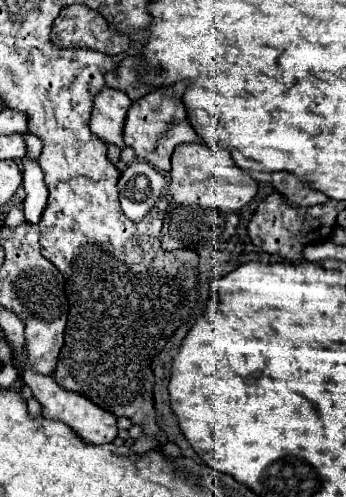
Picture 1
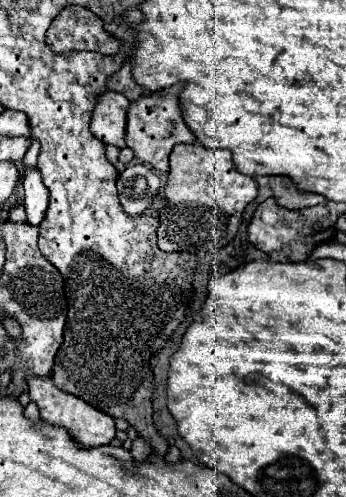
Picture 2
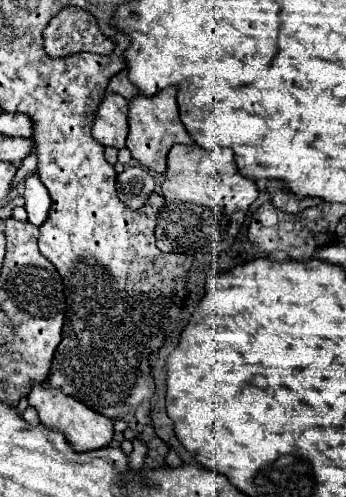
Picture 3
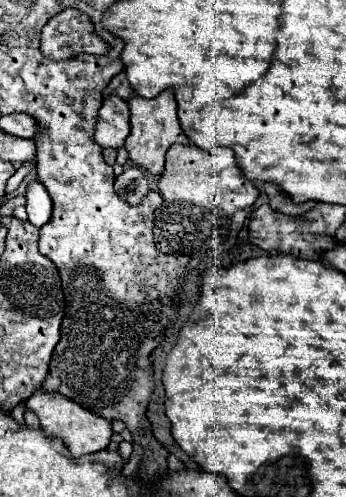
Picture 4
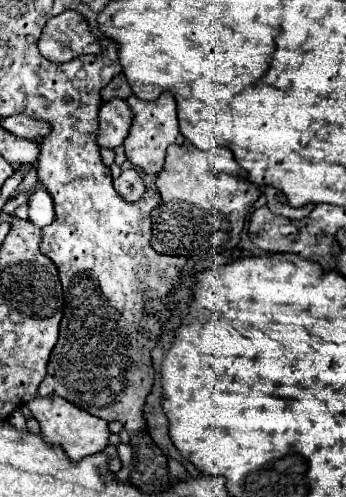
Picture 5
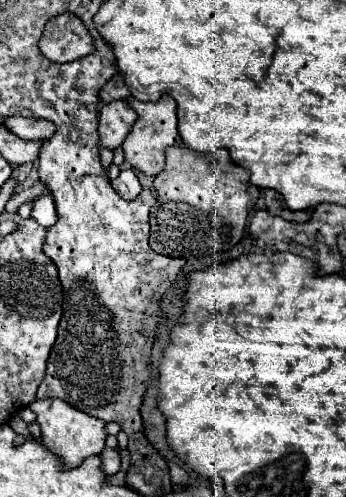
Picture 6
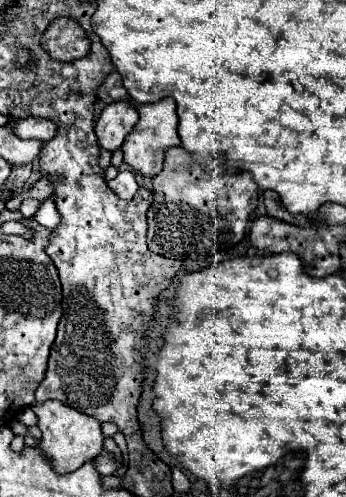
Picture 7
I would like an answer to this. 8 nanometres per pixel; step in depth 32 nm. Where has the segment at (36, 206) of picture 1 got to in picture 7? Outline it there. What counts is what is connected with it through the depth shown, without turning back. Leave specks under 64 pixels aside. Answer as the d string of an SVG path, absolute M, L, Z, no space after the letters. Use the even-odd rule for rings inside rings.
M46 198L40 202L40 208L36 210L34 218L42 224L42 226L48 226L48 228L56 228L58 222L60 222L60 214L54 206L54 200L52 198Z

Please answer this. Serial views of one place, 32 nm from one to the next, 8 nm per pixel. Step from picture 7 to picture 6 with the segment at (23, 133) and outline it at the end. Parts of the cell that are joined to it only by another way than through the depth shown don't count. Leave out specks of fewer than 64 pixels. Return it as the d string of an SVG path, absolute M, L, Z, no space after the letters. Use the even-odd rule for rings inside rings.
M10 116L4 120L4 126L24 140L46 140L54 134L54 124L50 124L48 120L38 120L38 118Z

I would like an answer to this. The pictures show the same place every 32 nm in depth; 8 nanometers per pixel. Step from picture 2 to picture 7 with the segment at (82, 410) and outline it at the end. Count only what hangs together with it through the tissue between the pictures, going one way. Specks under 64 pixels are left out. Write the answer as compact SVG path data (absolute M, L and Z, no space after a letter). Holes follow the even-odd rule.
M46 400L42 404L34 404L32 410L38 416L38 428L42 430L40 448L54 462L56 472L60 472L60 474L72 472L72 470L80 468L86 460L96 458L102 452L102 446L104 446L102 444L104 442L102 422L98 422L96 418L84 416L84 414L76 412L74 408L62 404L60 400Z

